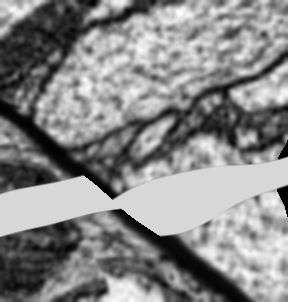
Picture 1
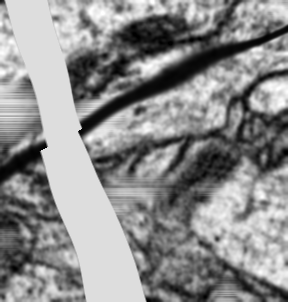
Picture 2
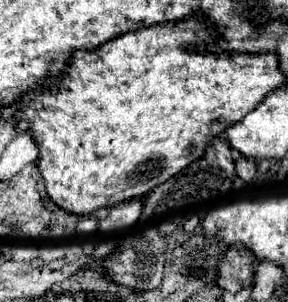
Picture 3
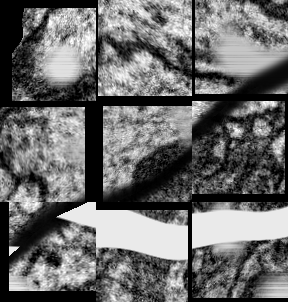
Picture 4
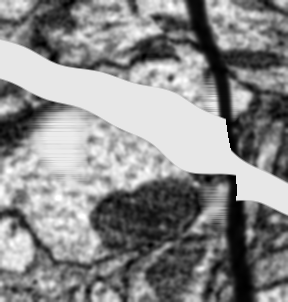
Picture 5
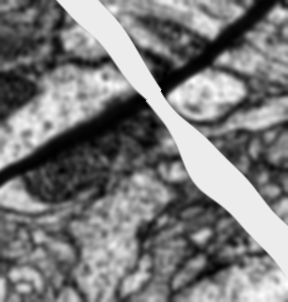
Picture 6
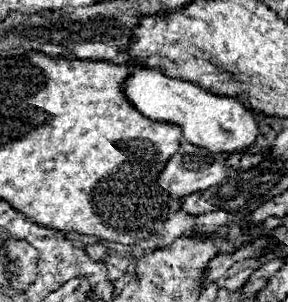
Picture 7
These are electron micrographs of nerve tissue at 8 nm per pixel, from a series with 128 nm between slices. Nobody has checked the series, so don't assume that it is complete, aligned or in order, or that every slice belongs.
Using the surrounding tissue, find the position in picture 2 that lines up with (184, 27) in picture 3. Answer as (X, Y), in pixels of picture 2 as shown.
(228, 31)

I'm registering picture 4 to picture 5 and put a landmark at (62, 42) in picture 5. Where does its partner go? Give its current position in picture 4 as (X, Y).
(87, 22)

